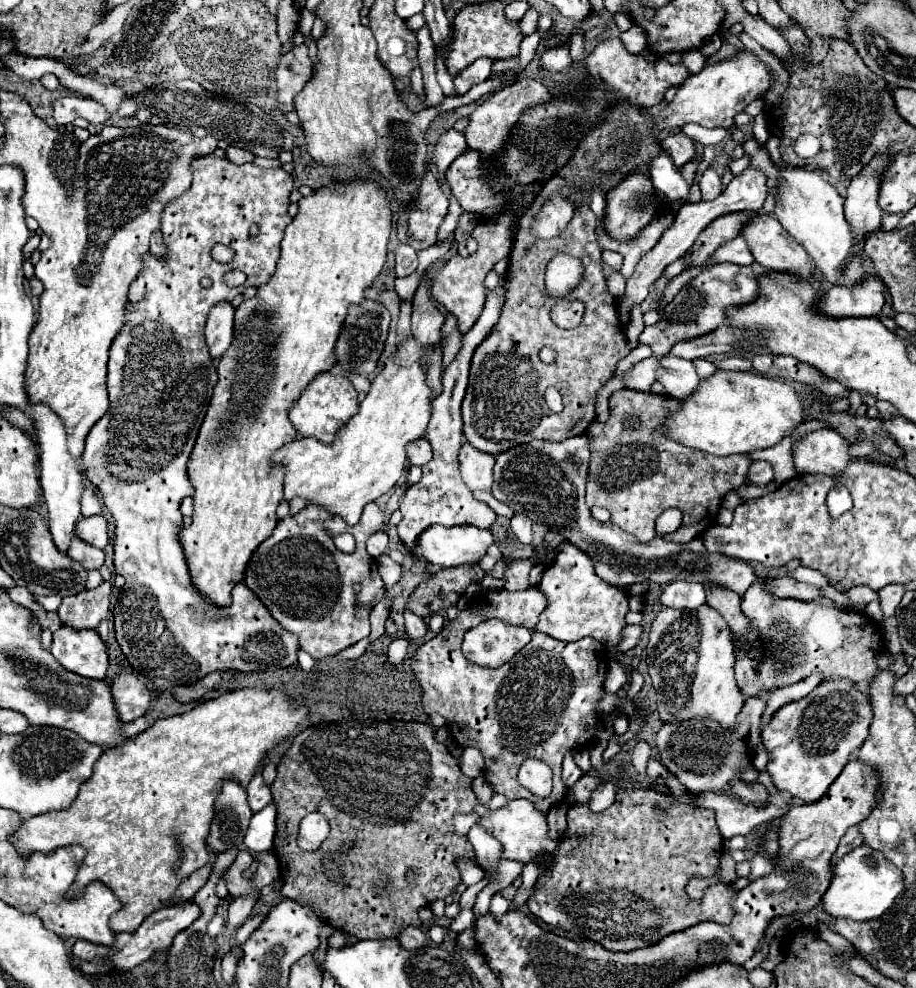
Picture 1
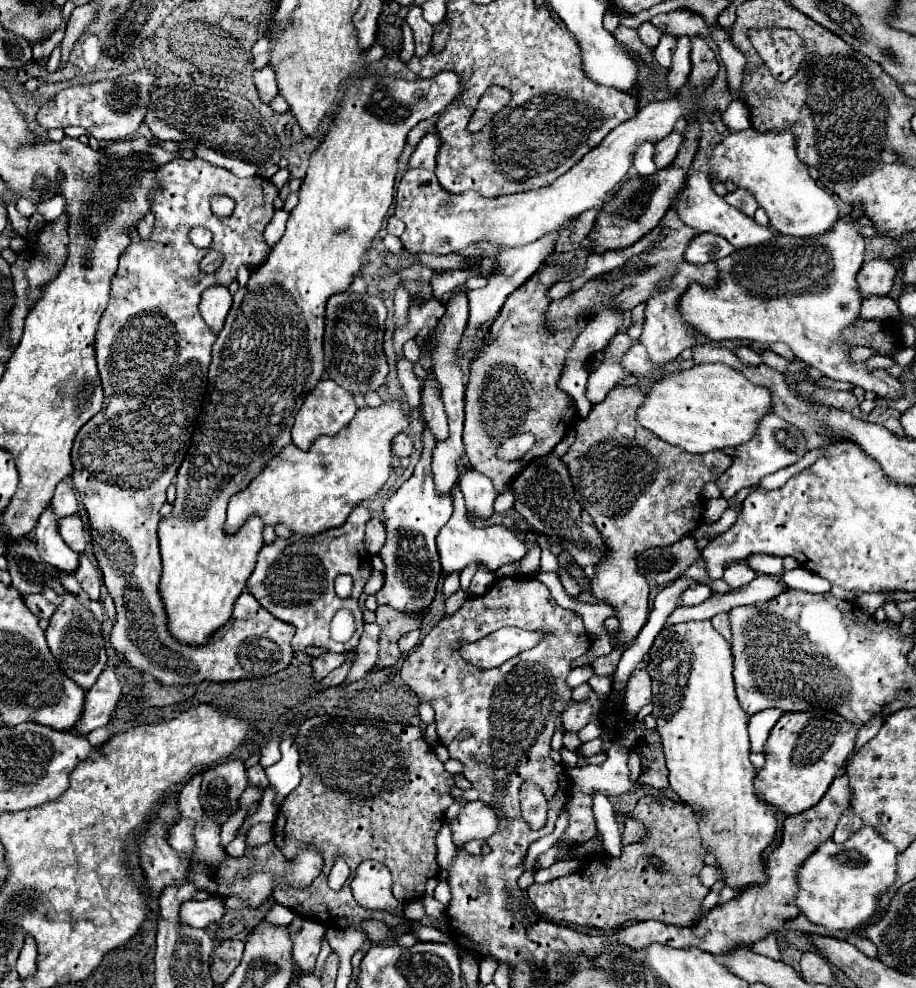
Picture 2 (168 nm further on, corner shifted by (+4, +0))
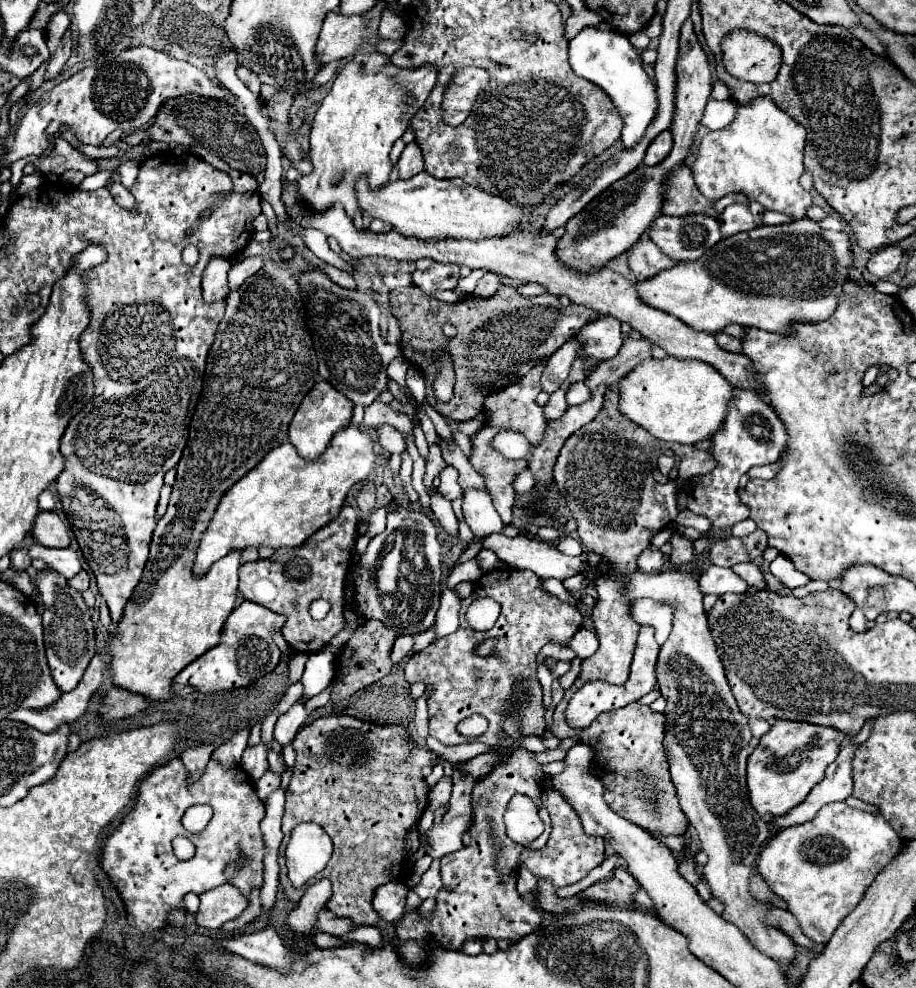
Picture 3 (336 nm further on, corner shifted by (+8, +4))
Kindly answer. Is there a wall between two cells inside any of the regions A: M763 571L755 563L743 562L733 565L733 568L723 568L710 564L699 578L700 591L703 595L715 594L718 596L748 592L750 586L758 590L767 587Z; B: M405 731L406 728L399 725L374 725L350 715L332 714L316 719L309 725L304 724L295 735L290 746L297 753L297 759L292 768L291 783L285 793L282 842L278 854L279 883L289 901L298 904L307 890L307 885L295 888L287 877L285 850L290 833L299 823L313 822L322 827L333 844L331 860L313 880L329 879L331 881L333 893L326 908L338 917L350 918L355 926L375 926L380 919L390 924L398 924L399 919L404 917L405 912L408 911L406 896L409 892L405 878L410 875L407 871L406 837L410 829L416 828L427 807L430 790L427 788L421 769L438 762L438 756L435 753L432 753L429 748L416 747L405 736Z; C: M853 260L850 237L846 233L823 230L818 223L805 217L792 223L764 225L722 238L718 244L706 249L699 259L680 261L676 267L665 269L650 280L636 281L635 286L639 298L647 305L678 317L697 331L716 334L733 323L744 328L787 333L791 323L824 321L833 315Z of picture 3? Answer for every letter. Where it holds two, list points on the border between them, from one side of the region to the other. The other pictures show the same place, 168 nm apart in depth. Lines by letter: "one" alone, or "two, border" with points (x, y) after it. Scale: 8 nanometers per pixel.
A: two, border (731, 569), (741, 577), (749, 586)
B: two, border (404, 881), (391, 880), (383, 883), (373, 893), (370, 905), (380, 918)
C: one

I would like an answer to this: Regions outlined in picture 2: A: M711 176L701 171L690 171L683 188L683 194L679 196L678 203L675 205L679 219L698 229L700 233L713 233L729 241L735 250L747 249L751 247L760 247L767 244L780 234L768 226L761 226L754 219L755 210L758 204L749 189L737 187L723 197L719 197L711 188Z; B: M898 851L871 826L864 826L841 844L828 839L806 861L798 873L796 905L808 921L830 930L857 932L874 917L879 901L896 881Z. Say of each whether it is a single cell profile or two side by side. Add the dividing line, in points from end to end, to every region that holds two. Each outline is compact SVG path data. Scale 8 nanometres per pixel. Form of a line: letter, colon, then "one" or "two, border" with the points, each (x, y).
A: two, border (724, 197), (732, 206), (735, 206), (748, 216), (753, 216)
B: one

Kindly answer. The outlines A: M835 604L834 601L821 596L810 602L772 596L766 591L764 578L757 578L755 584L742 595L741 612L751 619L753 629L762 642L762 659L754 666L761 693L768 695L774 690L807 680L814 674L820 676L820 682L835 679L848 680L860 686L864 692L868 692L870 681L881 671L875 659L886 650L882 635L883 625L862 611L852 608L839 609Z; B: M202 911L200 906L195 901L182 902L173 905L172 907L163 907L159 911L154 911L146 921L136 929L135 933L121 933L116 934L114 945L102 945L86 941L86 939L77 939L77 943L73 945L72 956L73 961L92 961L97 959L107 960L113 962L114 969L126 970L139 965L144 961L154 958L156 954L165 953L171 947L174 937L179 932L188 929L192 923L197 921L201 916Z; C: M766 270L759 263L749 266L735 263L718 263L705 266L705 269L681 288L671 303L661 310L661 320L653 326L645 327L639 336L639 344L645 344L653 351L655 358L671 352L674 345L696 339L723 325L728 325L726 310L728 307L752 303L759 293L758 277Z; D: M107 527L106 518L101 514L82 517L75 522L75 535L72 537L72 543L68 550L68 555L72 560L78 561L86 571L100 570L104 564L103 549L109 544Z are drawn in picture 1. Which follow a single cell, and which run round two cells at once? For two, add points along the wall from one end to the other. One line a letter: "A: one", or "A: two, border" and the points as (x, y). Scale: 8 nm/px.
A: one
B: one
C: one
D: two, border (74, 535), (85, 543), (102, 550)

